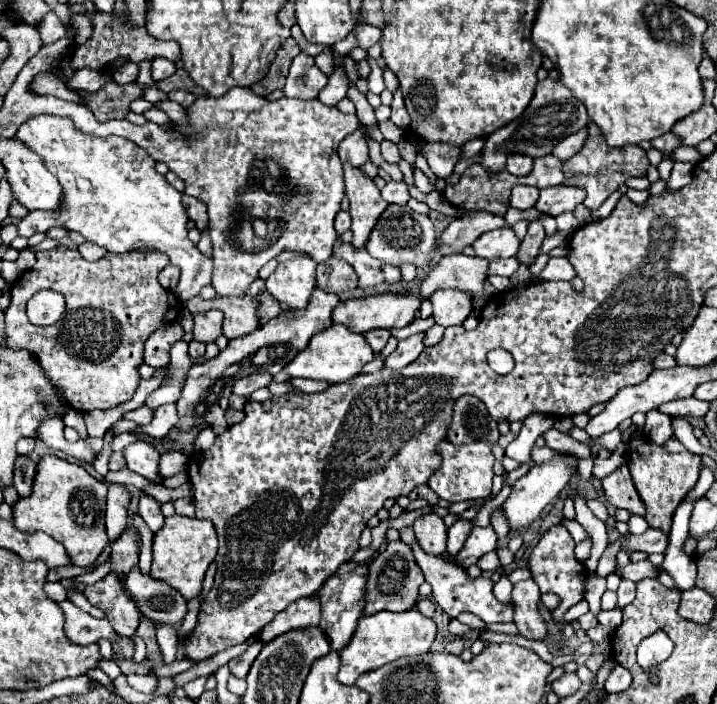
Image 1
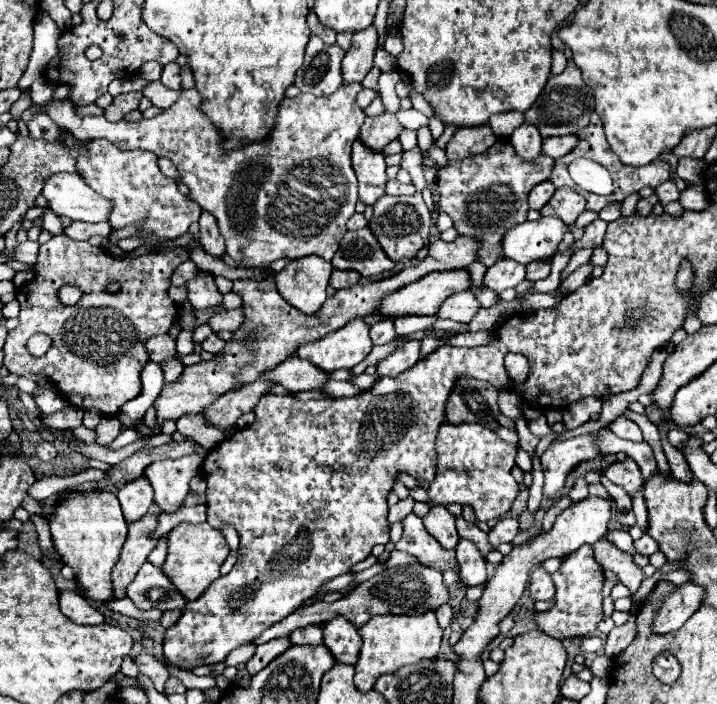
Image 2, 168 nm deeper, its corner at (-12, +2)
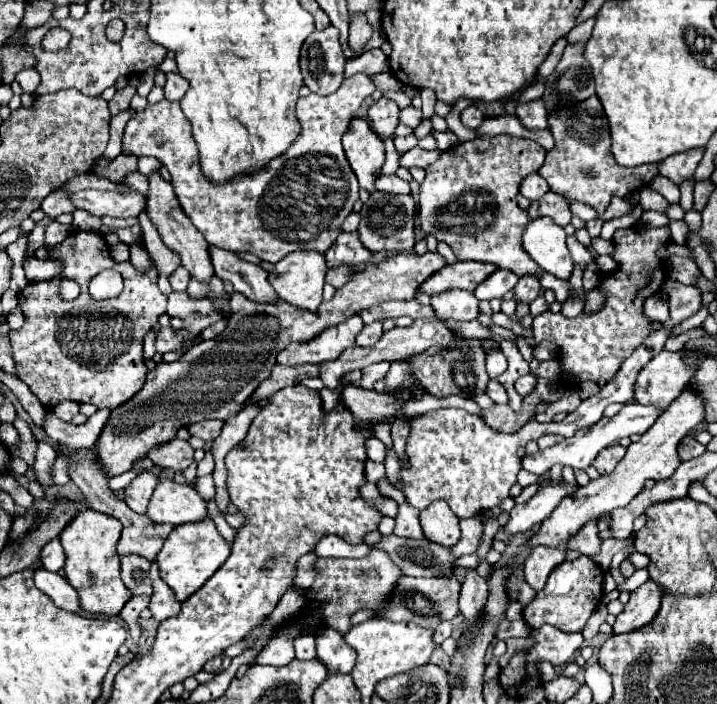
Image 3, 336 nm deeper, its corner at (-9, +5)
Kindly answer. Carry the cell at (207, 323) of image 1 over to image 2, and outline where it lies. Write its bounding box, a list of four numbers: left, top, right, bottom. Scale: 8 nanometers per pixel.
[186,268,222,310]

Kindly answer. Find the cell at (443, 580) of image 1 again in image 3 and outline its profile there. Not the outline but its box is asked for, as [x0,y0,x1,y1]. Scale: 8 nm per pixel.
[395,503,423,539]

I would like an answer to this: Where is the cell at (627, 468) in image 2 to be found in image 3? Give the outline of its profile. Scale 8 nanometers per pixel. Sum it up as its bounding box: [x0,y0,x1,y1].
[593,445,627,475]

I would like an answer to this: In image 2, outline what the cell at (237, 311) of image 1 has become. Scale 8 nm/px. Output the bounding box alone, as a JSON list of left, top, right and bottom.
[208,308,242,332]

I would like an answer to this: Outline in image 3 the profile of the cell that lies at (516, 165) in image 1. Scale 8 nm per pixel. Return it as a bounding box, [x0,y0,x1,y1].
[515,99,547,131]

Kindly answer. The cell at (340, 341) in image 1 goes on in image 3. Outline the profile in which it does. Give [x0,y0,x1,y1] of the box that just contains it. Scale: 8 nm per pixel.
[277,315,363,365]

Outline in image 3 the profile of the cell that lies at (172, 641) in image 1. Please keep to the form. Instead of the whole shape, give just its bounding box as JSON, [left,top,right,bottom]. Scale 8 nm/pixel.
[149,563,181,621]

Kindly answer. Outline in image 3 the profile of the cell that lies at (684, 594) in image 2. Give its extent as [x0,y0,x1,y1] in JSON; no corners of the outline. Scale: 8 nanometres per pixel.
[613,579,663,635]

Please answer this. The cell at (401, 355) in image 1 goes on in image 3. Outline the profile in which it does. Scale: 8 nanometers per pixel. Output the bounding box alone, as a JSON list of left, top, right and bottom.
[359,361,391,389]

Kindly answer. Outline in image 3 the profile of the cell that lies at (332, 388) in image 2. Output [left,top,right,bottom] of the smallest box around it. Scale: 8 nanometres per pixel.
[385,359,413,395]

